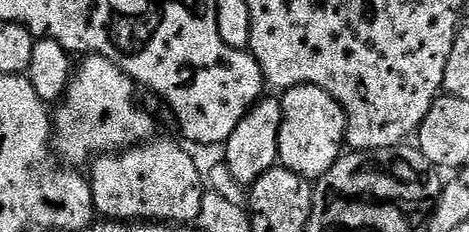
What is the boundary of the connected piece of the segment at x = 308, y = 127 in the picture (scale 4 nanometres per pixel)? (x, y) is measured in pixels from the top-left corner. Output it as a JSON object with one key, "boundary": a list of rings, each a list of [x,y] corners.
{"boundary":[[[293,86],[279,98],[281,127],[277,157],[280,165],[310,180],[324,176],[337,163],[345,146],[345,113],[323,88]]]}

